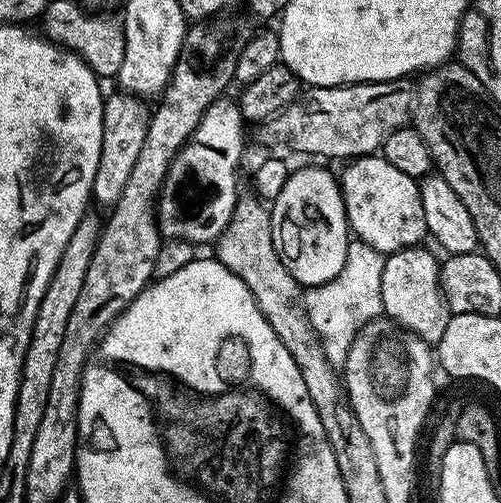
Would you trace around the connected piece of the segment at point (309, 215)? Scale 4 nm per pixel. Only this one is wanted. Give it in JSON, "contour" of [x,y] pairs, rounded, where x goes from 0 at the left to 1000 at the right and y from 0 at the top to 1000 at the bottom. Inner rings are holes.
{"contour":[[[623,328],[631,330],[607,330],[601,338],[585,336],[575,348],[563,382],[555,382],[555,390],[539,410],[543,459],[551,471],[555,509],[563,517],[563,525],[571,525],[571,533],[587,549],[587,557],[595,557],[601,571],[607,573],[651,565],[659,557],[667,557],[667,549],[675,549],[675,541],[683,541],[683,525],[691,525],[691,501],[699,479],[699,451],[673,348],[645,338],[639,332],[645,328]]]}

